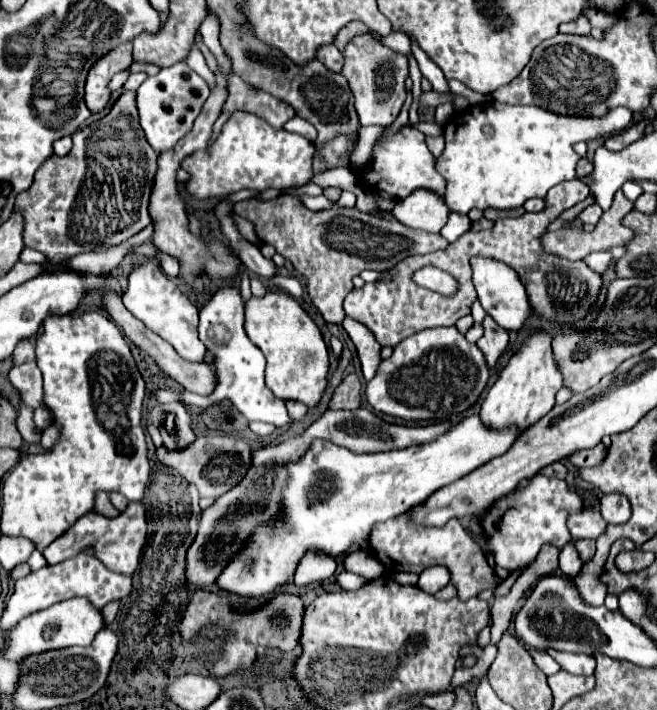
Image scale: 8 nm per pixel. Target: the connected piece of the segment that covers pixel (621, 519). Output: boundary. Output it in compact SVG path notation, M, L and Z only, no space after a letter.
M619 493L603 495L601 501L599 501L599 511L601 511L603 519L609 525L623 525L631 517L631 505L629 505L629 501L623 495L619 495Z

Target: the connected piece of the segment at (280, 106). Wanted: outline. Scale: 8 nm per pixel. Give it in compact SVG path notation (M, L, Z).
M233 73L229 77L229 97L227 97L227 101L223 105L221 117L215 121L213 137L217 137L217 133L221 131L221 125L227 121L227 117L235 109L255 113L255 115L267 119L273 127L283 127L291 117L295 117L295 111L293 111L293 107L289 103L283 103L283 101L275 99L273 95L269 95L269 93L241 81L241 77Z

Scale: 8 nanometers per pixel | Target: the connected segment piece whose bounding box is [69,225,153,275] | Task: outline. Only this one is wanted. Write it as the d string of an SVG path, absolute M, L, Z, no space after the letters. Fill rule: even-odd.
M153 225L145 227L141 233L137 233L137 237L131 237L117 247L111 247L111 249L105 249L105 251L95 251L95 253L81 253L81 255L77 255L69 261L69 267L75 269L75 271L93 273L93 275L111 271L113 267L117 267L121 263L121 259L129 253L129 249L133 245L147 241L151 235L153 235Z

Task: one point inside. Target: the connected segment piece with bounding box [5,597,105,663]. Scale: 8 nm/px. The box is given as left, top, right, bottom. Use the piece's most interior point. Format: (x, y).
(75, 622)

